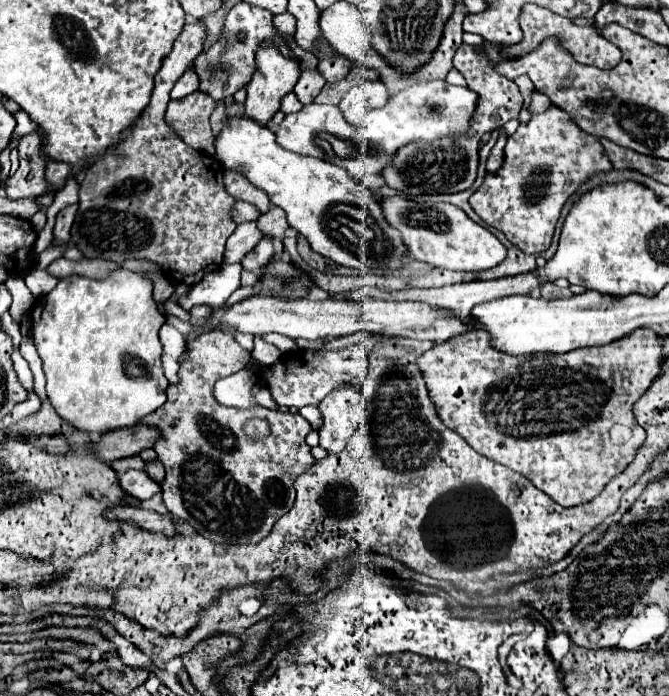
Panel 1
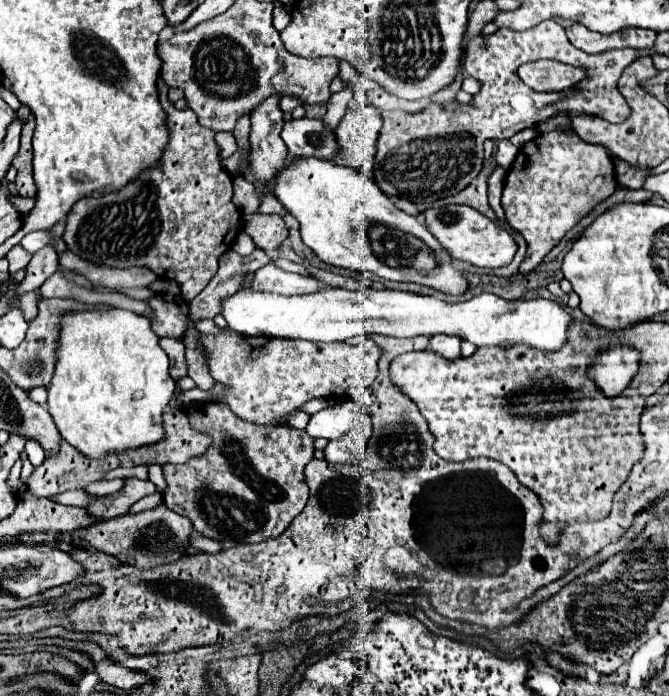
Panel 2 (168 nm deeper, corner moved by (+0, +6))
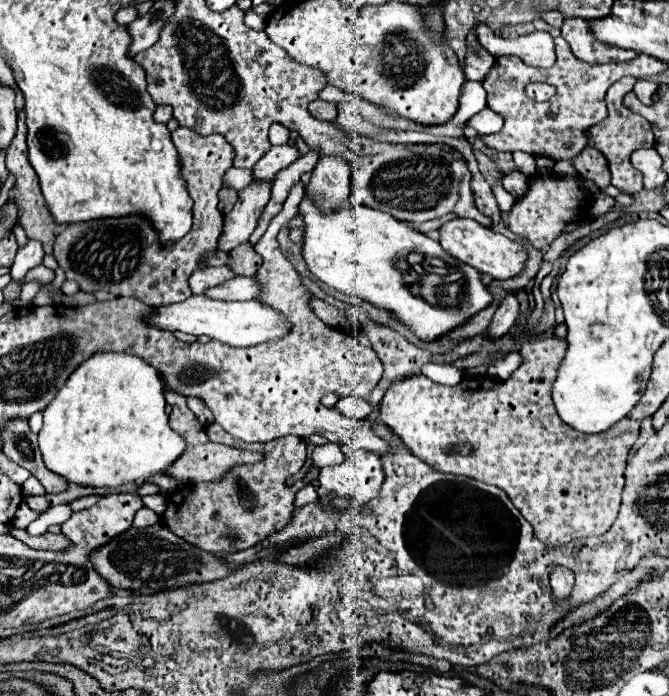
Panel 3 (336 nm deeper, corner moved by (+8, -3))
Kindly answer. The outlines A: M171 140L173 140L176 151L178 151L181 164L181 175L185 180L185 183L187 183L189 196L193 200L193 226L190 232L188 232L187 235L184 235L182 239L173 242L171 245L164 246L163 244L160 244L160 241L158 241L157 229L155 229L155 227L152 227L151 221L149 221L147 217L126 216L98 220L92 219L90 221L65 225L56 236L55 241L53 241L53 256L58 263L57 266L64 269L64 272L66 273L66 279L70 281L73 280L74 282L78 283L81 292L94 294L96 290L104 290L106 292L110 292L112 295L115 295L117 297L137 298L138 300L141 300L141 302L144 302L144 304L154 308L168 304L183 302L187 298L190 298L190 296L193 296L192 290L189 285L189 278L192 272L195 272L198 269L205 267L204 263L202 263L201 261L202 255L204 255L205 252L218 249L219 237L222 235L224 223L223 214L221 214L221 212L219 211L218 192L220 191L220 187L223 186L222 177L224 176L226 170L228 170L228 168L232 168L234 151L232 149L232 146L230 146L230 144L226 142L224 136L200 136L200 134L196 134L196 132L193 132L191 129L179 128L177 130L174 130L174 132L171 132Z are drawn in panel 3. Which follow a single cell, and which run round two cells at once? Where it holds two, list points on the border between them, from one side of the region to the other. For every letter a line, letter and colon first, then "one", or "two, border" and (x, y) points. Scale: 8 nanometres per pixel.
A: one

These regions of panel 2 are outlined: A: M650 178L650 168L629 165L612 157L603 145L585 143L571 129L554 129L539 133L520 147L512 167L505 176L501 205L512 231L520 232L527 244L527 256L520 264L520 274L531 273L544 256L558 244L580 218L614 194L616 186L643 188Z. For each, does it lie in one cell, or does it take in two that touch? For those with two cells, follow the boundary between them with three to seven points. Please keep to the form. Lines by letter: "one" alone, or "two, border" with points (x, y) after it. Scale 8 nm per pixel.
A: two, border (614, 157), (612, 160), (614, 175), (619, 184)

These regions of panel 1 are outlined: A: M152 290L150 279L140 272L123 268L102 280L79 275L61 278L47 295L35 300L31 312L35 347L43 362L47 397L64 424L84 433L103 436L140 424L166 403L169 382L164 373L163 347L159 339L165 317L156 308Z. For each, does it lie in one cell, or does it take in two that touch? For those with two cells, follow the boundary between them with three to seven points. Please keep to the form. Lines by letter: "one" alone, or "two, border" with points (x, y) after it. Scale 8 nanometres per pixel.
A: one

